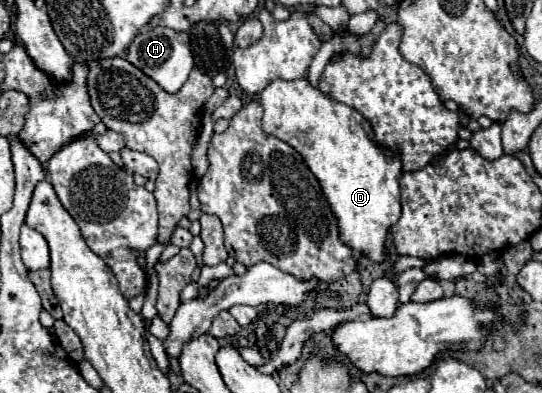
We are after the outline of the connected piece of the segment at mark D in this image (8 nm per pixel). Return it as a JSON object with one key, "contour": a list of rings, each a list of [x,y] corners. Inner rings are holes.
{"contour":[[[306,78],[270,82],[260,92],[260,104],[264,108],[262,130],[296,148],[318,178],[336,216],[340,242],[368,256],[372,262],[386,262],[386,236],[390,226],[400,218],[400,156],[378,146],[370,122],[360,112],[334,102],[310,86]]]}

